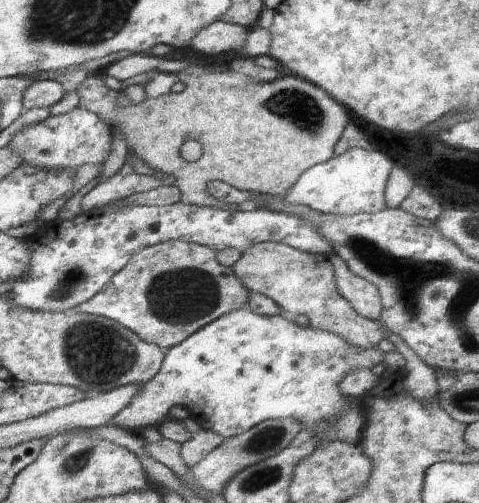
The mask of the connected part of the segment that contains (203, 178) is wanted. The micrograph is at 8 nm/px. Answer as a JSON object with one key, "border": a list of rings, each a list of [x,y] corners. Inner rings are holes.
{"border":[[[192,64],[177,75],[179,76],[180,81],[185,84],[185,89],[183,89],[183,91],[179,93],[169,92],[167,95],[160,95],[156,98],[143,97],[143,101],[125,104],[124,106],[118,104],[118,93],[115,90],[109,89],[103,82],[103,78],[99,77],[99,75],[89,74],[88,77],[77,86],[76,92],[78,93],[78,107],[96,113],[106,124],[108,124],[111,131],[119,131],[125,138],[125,143],[127,144],[129,151],[133,149],[135,153],[154,171],[167,173],[167,175],[173,175],[173,177],[175,177],[174,185],[179,188],[181,196],[180,201],[186,204],[196,206],[212,205],[214,208],[221,208],[229,211],[239,210],[239,207],[237,206],[221,204],[214,197],[211,197],[206,190],[206,185],[210,181],[225,182],[238,190],[247,190],[248,192],[254,192],[255,194],[280,198],[285,192],[290,190],[290,187],[300,178],[300,175],[303,174],[304,171],[307,171],[312,165],[323,163],[328,159],[335,157],[334,147],[337,141],[340,140],[342,131],[347,125],[347,122],[349,122],[349,117],[345,111],[346,106],[340,104],[336,99],[333,99],[328,92],[323,91],[320,87],[317,87],[317,85],[309,83],[299,76],[279,77],[272,82],[249,83],[245,81],[245,76],[243,74],[234,72],[231,69],[229,69],[227,73],[217,73],[208,71],[201,64]],[[187,140],[197,140],[201,143],[203,148],[203,154],[194,162],[184,160],[179,153],[179,148]]]}

